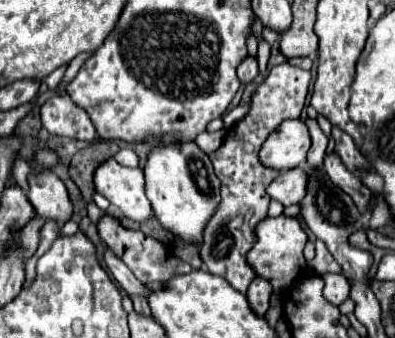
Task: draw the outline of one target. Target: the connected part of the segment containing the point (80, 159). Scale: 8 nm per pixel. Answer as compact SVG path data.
M97 142L91 144L87 148L83 148L79 154L73 156L71 164L69 164L69 176L71 180L79 186L83 198L89 202L89 198L93 196L93 172L95 168L105 162L107 158L115 156L115 144L113 142Z

